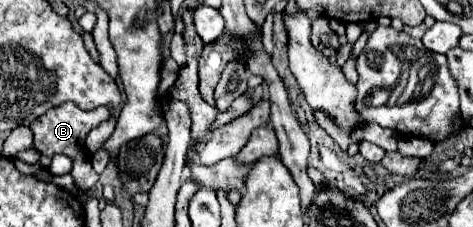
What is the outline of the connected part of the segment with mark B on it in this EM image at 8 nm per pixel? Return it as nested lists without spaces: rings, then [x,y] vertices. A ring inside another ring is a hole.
[[[63,102],[51,110],[47,110],[45,114],[41,114],[33,124],[31,124],[31,130],[33,130],[33,146],[45,154],[45,156],[55,156],[55,154],[65,154],[65,156],[71,156],[75,160],[73,164],[73,180],[77,184],[77,188],[81,190],[89,190],[97,184],[99,180],[99,174],[95,172],[91,162],[89,162],[89,156],[85,152],[85,136],[89,134],[91,128],[99,126],[101,122],[109,120],[111,112],[107,106],[99,106],[95,110],[81,110],[77,104],[73,102]]]

